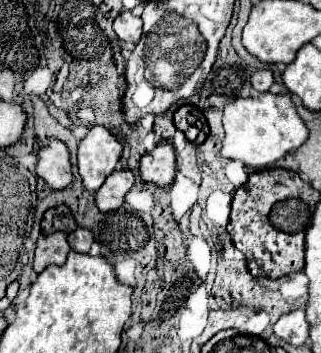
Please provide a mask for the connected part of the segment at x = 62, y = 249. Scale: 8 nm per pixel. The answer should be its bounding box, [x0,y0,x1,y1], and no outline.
[33,232,71,274]

